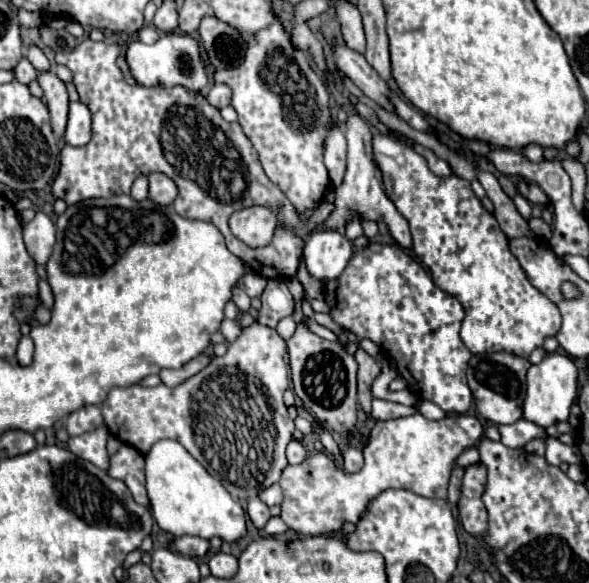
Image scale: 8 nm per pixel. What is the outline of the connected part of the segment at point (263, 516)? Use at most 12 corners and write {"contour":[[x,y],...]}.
{"contour":[[250,498],[246,512],[256,528],[264,528],[270,510],[260,498]]}

